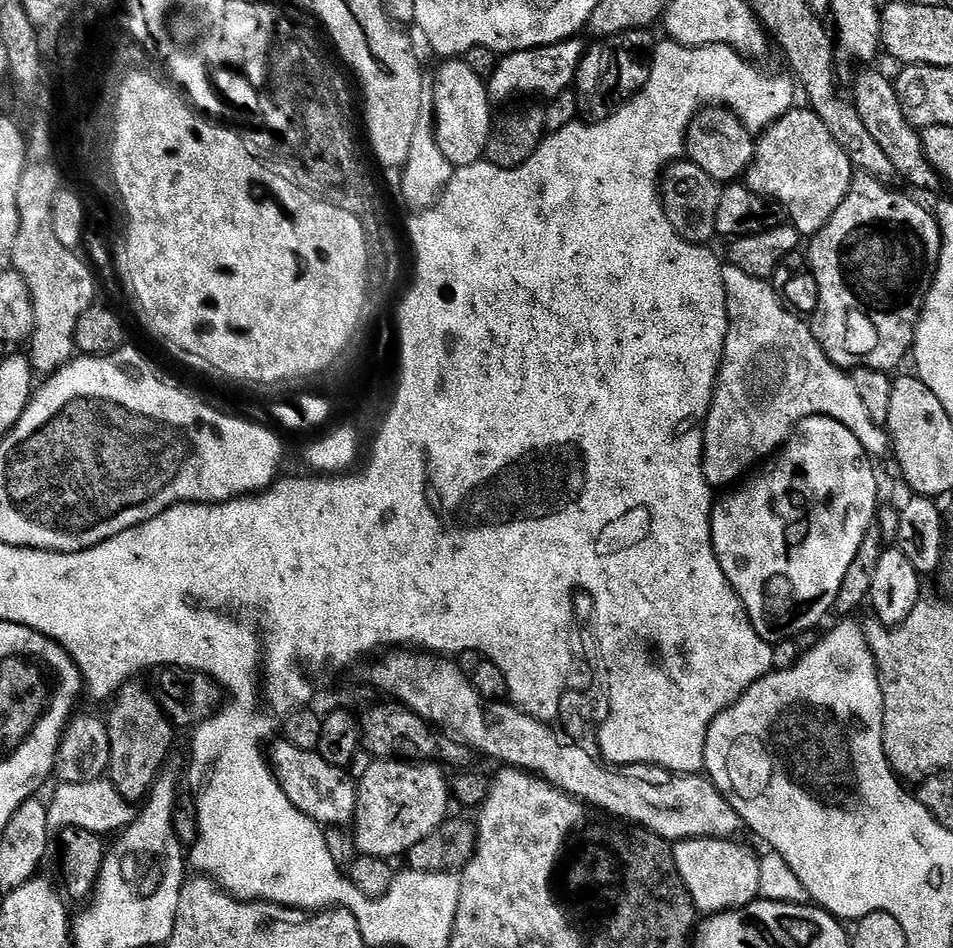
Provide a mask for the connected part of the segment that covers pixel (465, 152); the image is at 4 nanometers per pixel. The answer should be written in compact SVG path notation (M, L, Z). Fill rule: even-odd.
M448 58L443 61L436 76L436 141L453 166L475 164L488 151L488 139L492 133L493 101L488 98L488 85L467 64L464 58Z

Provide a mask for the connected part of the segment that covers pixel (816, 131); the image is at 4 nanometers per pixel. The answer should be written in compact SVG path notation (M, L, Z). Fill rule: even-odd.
M794 106L785 116L780 116L759 133L756 141L756 157L748 167L746 183L752 191L759 192L766 198L775 198L786 206L789 213L797 212L797 216L794 217L796 228L805 237L812 238L817 232L822 231L825 222L834 214L834 210L842 206L853 186L854 171L852 172L852 160L848 157L849 149L840 148L835 134L832 133L833 125L831 123L828 125L818 113L800 107Z

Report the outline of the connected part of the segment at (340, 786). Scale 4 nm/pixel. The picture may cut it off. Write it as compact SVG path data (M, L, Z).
M283 738L275 739L270 747L268 750L269 763L276 776L276 780L279 781L283 793L290 798L290 802L294 803L296 809L302 810L303 813L306 813L316 823L324 826L329 826L328 824L344 824L347 820L349 823L355 817L358 784L354 776L352 780L351 771L326 762L318 750L304 750L304 754L300 754L300 747L294 746L293 743Z

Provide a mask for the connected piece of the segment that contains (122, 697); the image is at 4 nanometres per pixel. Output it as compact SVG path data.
M129 682L120 687L111 701L112 713L106 716L110 738L110 762L108 772L114 787L131 802L140 802L147 797L156 783L168 751L172 748L174 725L164 713L164 707L156 698L155 691L144 684Z

